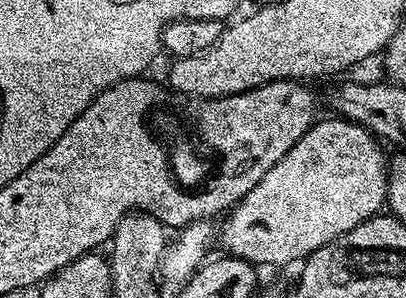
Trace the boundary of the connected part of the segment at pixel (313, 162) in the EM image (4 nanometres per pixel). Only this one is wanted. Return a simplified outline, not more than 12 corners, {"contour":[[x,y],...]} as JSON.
{"contour":[[316,121],[226,215],[221,246],[302,263],[387,201],[380,139]]}

